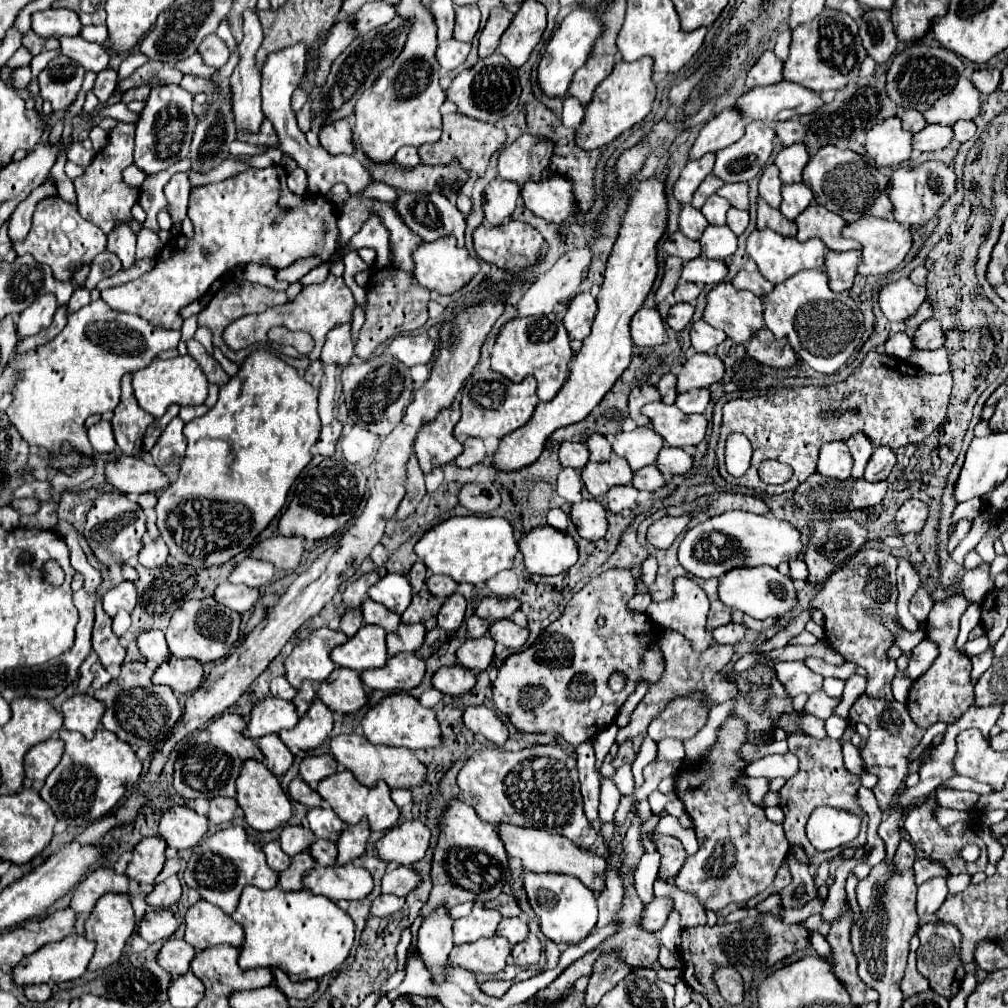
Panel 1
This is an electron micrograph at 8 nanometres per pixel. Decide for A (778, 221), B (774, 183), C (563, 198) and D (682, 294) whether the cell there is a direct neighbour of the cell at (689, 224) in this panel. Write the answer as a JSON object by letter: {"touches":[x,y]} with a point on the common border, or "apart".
{"A":"apart","B":"apart","C":"apart","D":"apart"}

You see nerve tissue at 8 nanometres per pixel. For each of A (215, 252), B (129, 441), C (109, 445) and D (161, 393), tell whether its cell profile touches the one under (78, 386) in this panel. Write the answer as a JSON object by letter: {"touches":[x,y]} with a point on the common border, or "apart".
{"A":{"touches":[138,314]},"B":{"touches":[121,390]},"C":{"touches":[90,442]},"D":{"touches":[145,366]}}

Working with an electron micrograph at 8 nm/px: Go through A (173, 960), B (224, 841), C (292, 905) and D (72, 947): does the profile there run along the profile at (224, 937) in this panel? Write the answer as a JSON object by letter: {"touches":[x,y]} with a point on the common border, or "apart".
{"A":{"touches":[189,944]},"B":{"touches":[216,906]},"C":{"touches":[242,930]},"D":"apart"}

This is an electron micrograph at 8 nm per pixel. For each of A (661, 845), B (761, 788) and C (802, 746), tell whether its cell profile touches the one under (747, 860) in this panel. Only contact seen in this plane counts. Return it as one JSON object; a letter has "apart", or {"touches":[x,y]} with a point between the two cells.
{"A":{"touches":[680,870]},"B":{"touches":[748,797]},"C":{"touches":[785,835]}}

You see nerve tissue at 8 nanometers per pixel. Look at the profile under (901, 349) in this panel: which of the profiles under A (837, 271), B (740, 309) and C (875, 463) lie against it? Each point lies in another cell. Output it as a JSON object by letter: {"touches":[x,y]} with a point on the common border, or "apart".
{"A":"apart","B":"apart","C":"apart"}

